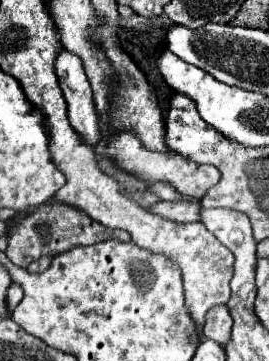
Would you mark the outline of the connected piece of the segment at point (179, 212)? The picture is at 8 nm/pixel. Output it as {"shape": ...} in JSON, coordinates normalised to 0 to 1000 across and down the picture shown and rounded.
{"shape":[[[651,554],[651,560],[591,560],[569,571],[569,593],[658,615],[740,615],[747,598],[747,565],[703,560],[703,554]]]}

